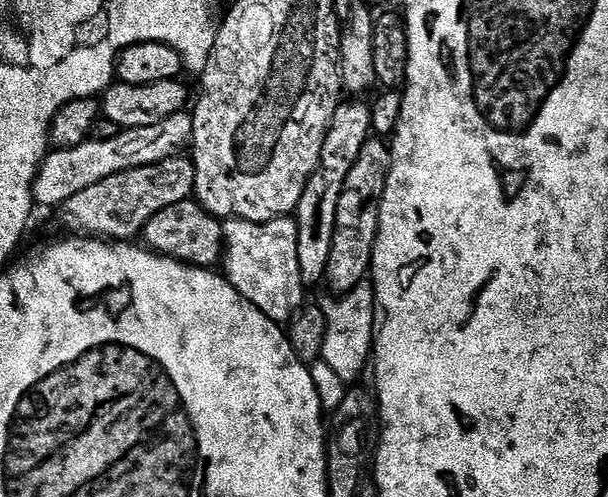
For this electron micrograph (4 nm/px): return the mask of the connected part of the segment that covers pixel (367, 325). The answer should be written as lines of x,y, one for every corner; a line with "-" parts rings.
370,283
357,285
351,293
335,296
334,301
321,306
326,317
326,334
321,360
332,367
347,383
354,383
362,372
367,372
374,348
374,286

